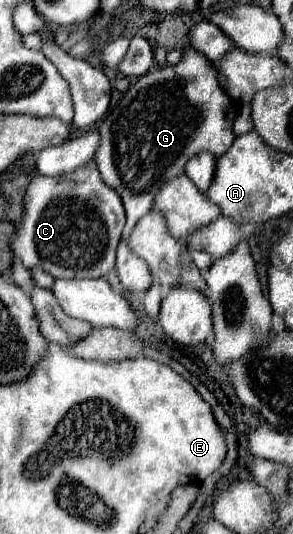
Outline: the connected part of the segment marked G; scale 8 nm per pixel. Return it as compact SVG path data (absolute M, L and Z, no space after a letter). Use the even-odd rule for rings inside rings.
M187 47L187 53L183 61L175 67L165 67L159 71L151 71L135 85L127 89L123 99L117 103L117 107L105 117L105 121L99 127L101 143L95 153L95 161L99 165L99 173L103 181L113 187L125 205L127 211L127 225L123 231L123 237L131 233L135 223L151 211L151 203L155 193L161 185L165 185L171 177L177 177L183 173L185 163L199 151L209 151L215 157L221 157L233 143L233 119L237 115L237 109L233 101L225 95L225 91L217 83L217 73L211 65L211 61Z

